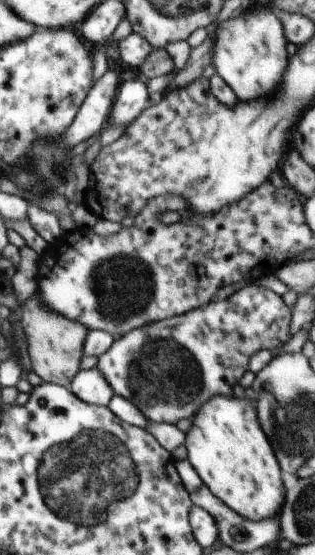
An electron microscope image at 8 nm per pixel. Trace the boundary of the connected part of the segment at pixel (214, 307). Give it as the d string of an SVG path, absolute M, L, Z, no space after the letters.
M253 284L235 291L225 300L211 301L181 317L151 323L151 329L149 325L133 329L131 333L114 340L111 347L98 357L96 368L105 376L114 393L133 403L149 422L176 424L179 420L191 419L212 397L233 398L234 388L248 370L253 354L261 349L272 351L292 338L291 318L292 311L279 294Z

